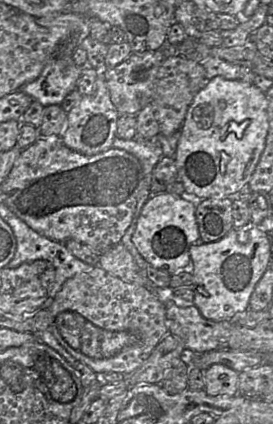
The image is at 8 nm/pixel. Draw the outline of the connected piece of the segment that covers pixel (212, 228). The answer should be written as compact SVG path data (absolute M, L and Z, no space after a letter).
M232 198L201 200L195 210L200 241L212 243L233 229Z

